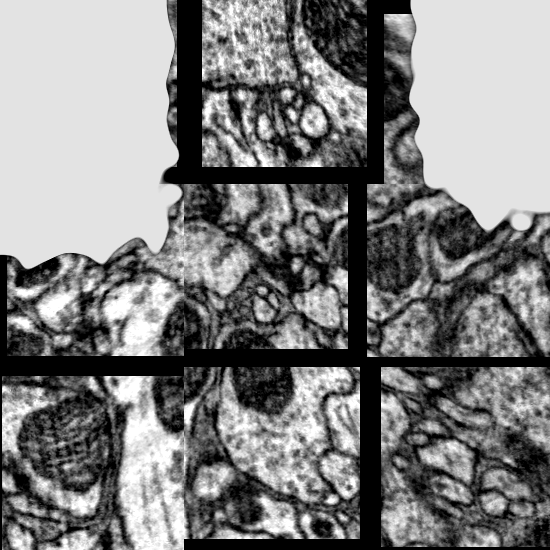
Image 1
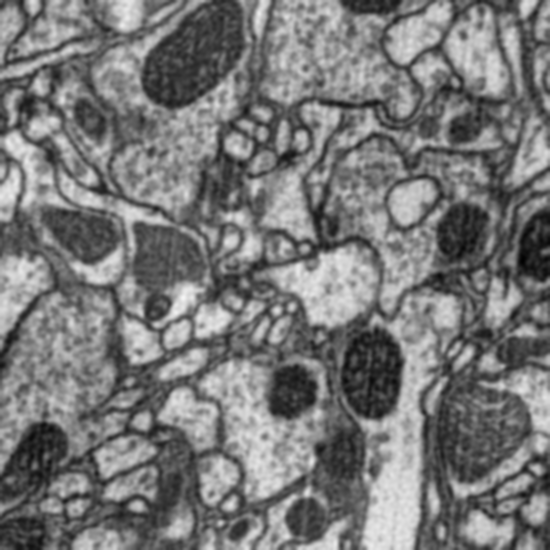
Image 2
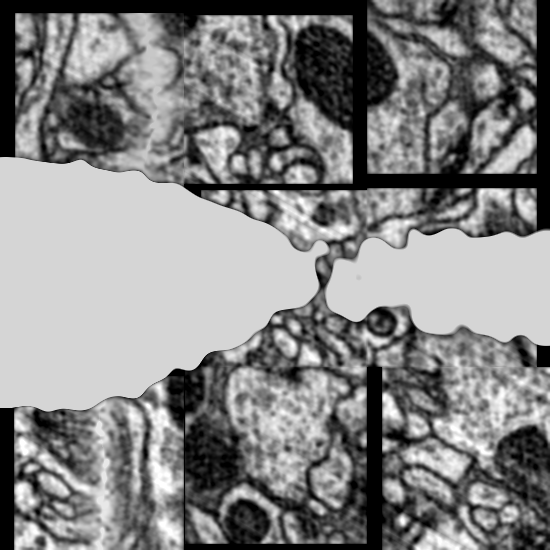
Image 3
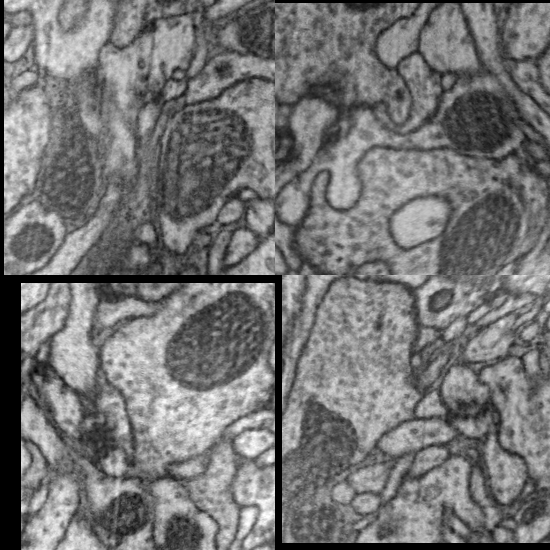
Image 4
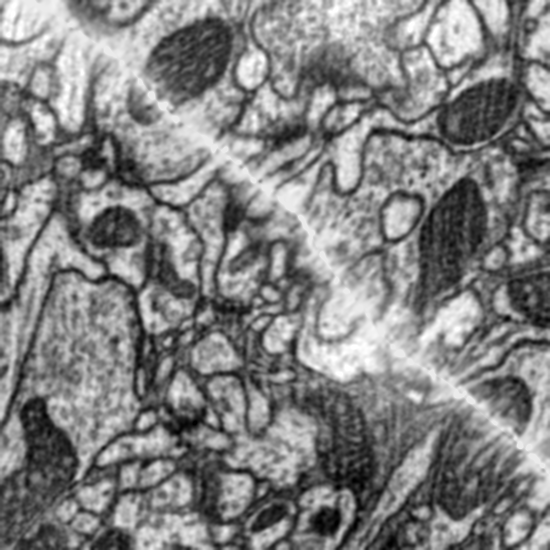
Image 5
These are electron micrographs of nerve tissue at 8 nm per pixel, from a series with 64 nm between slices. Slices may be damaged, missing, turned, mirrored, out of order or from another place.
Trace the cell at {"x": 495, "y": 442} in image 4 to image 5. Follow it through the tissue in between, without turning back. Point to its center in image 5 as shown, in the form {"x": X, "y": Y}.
{"x": 236, "y": 495}

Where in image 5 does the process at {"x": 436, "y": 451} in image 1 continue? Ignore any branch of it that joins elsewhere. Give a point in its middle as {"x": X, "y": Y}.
{"x": 160, "y": 442}

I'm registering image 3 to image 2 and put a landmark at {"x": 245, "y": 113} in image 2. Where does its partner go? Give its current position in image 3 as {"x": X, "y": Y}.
{"x": 290, "y": 138}

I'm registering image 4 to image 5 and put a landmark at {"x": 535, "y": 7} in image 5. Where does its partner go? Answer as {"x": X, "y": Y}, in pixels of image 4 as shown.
{"x": 517, "y": 7}

